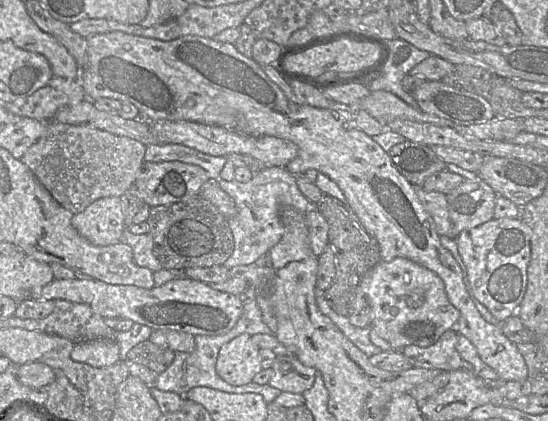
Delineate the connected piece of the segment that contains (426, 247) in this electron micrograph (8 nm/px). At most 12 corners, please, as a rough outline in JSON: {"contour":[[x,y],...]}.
{"contour":[[86,41],[91,101],[296,144],[378,241],[437,274],[500,381],[517,345],[477,310],[416,187],[354,110],[292,107],[234,44]]}

